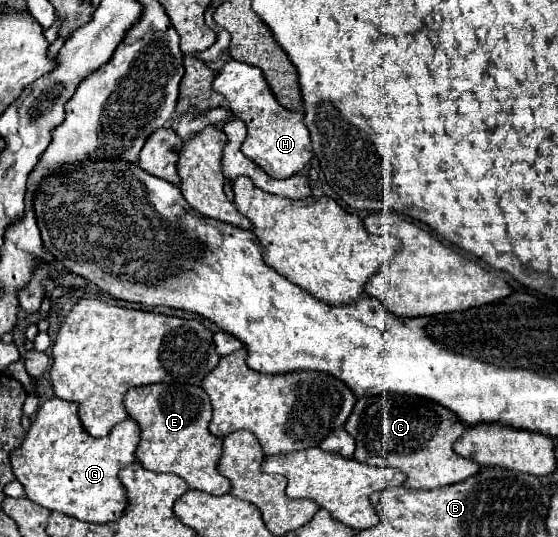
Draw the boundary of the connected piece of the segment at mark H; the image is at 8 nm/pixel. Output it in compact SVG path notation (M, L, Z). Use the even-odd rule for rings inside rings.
M228 60L214 78L212 90L222 94L230 106L230 112L246 124L248 134L240 150L266 174L272 178L290 178L310 162L314 150L308 128L304 124L304 114L282 110L282 106L278 106L274 94L270 94L262 70L236 60Z

